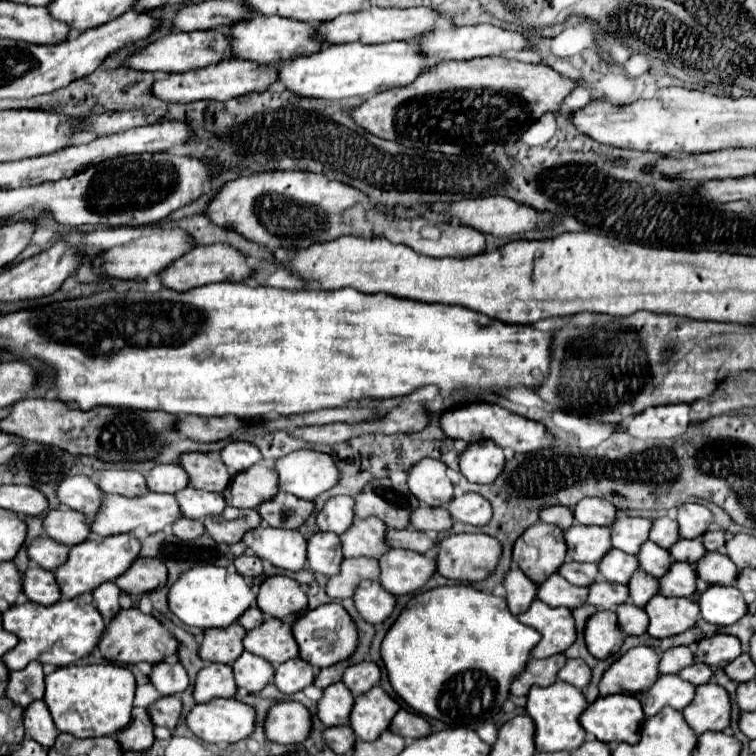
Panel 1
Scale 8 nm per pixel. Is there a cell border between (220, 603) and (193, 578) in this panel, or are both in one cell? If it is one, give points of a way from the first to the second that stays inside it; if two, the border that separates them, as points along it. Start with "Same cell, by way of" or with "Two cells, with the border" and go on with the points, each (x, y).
Same cell, by way of (207, 588)

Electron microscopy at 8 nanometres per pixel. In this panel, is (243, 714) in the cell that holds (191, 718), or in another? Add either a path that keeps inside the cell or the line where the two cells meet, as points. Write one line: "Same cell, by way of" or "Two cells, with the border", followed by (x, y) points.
Same cell, by way of (197, 713)

